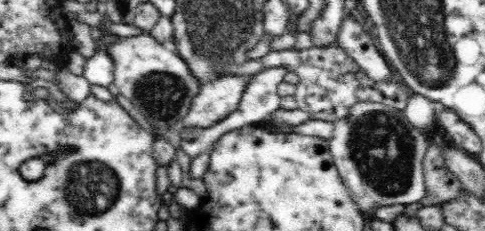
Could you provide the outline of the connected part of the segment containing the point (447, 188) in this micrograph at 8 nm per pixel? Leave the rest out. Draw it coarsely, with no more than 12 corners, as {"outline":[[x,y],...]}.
{"outline":[[431,142],[423,165],[426,195],[420,208],[452,200],[462,183]]}

